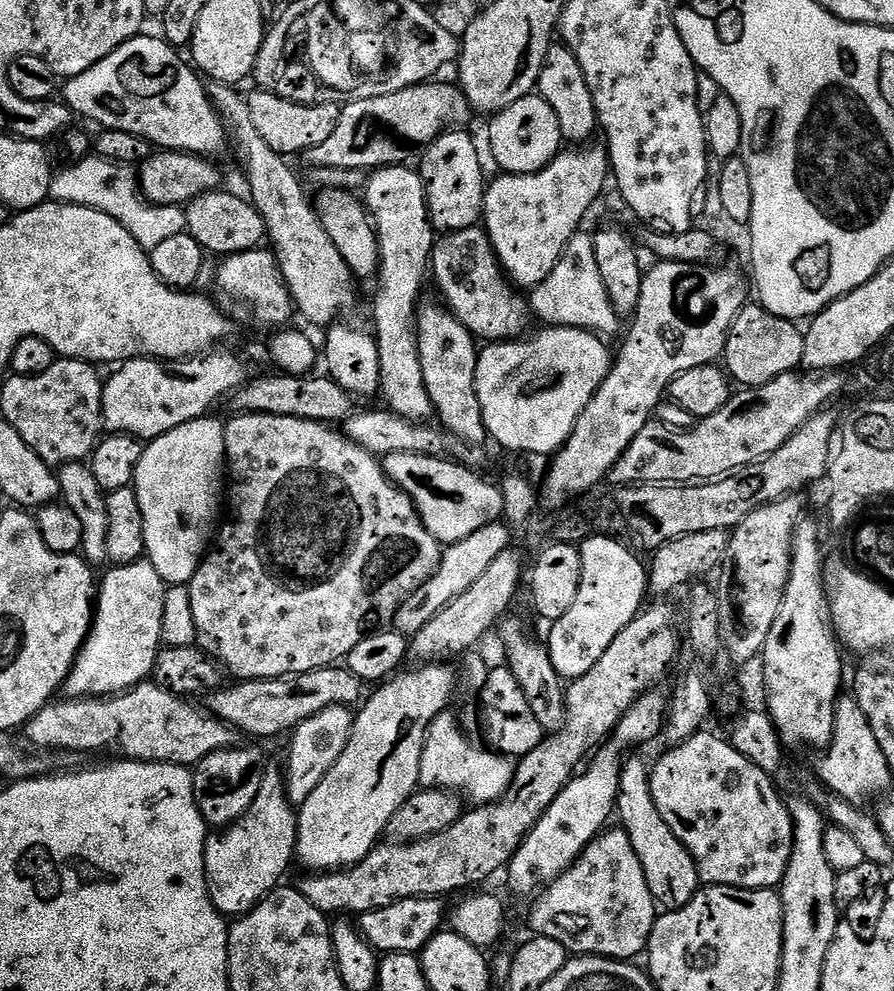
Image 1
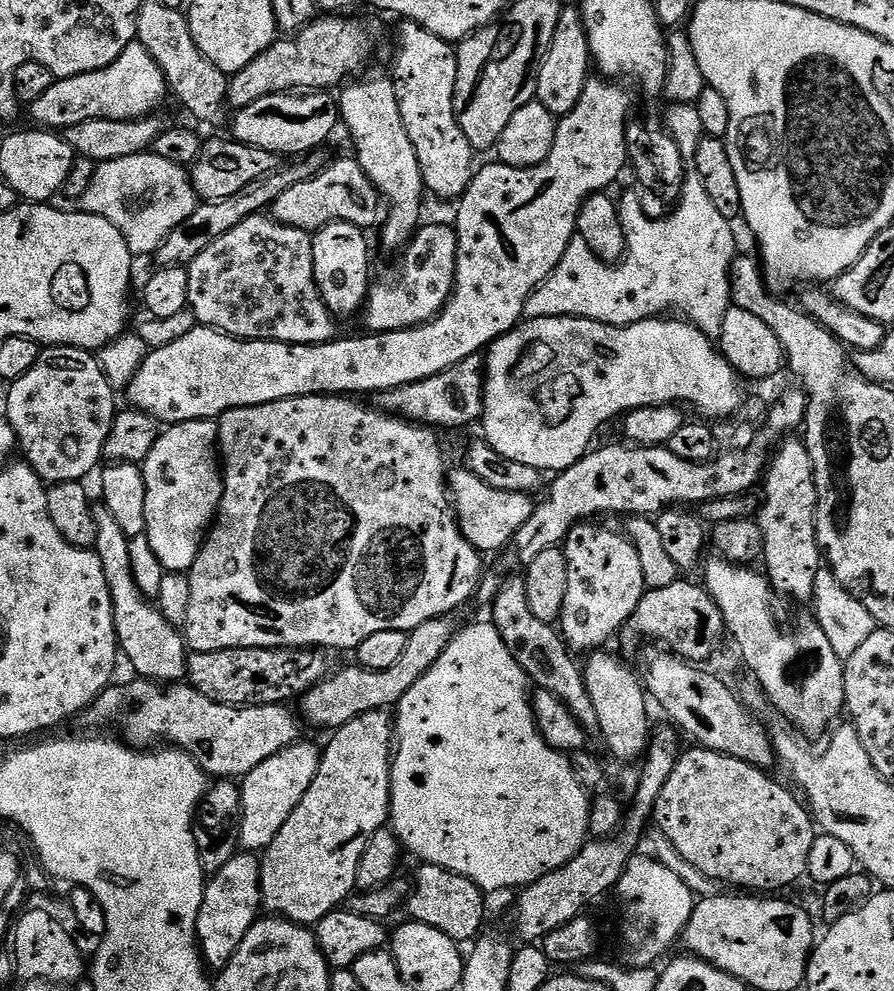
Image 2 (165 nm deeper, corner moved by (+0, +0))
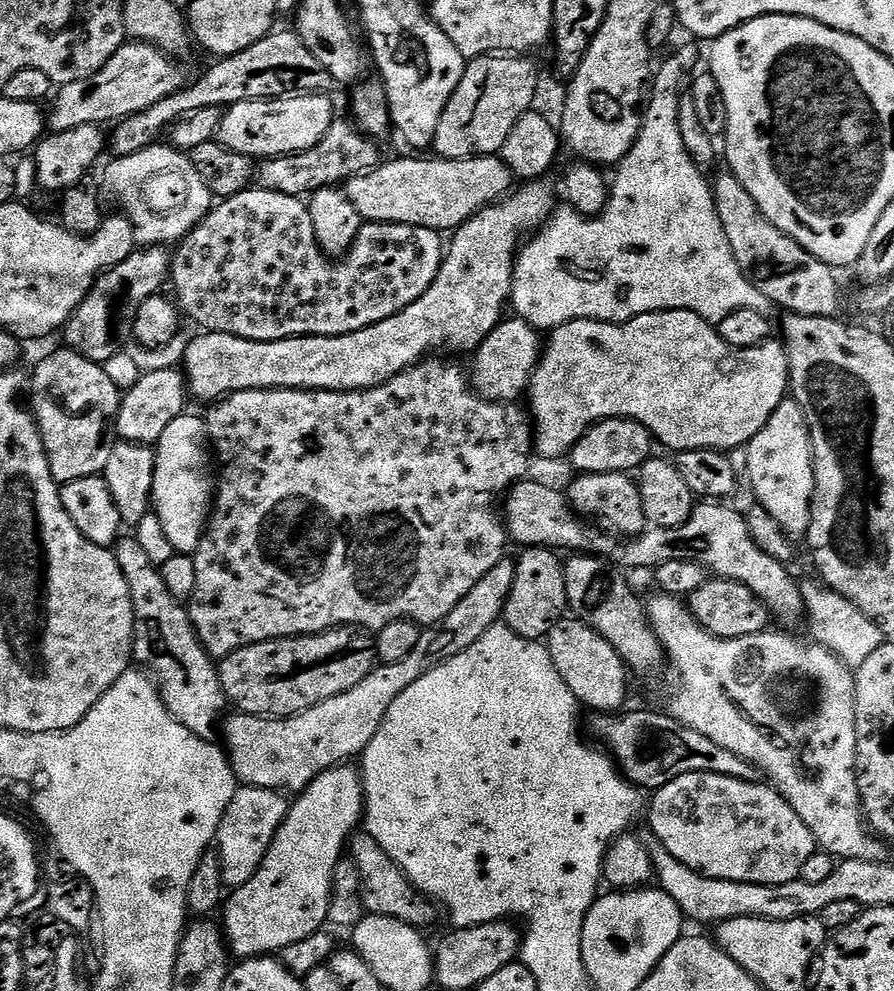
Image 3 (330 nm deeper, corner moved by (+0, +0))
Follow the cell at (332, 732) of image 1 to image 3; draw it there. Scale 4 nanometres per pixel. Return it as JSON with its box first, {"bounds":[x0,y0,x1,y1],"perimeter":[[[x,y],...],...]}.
{"bounds":[215,787,289,889],"perimeter":[[[237,787],[230,806],[226,806],[226,814],[222,814],[215,839],[225,889],[241,888],[243,884],[250,882],[250,878],[254,878],[254,874],[258,874],[258,866],[262,866],[262,858],[266,858],[266,850],[270,850],[270,842],[274,842],[274,834],[278,834],[283,826],[289,807],[289,797],[283,791],[274,788]]]}

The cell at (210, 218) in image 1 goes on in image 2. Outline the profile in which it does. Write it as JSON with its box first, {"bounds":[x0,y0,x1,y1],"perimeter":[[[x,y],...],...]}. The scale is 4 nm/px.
{"bounds":[270,158,386,234],"perimeter":[[[354,158],[336,160],[333,164],[331,161],[314,178],[298,182],[298,186],[286,190],[286,194],[281,194],[270,209],[272,219],[309,234],[321,232],[334,222],[346,222],[365,230],[375,229],[385,212],[386,201],[380,190],[370,178],[366,178],[362,166]]]}

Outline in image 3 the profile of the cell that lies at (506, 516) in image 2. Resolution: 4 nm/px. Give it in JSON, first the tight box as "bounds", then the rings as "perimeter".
{"bounds":[506,478,806,624],"perimeter":[[[525,478],[513,484],[506,496],[506,501],[508,500],[506,531],[515,543],[516,540],[520,543],[520,546],[524,548],[551,548],[553,550],[572,548],[568,550],[575,550],[580,554],[599,554],[624,570],[629,570],[628,568],[655,570],[668,560],[698,562],[713,577],[737,580],[742,582],[744,586],[750,586],[750,590],[754,590],[756,597],[767,606],[769,613],[775,619],[777,616],[778,619],[785,620],[788,624],[794,623],[795,620],[802,619],[803,621],[805,619],[806,609],[797,578],[795,579],[788,573],[790,571],[789,565],[770,558],[770,554],[766,554],[766,550],[762,550],[758,546],[758,542],[754,542],[743,511],[735,512],[734,509],[727,508],[729,505],[724,502],[704,502],[692,509],[690,518],[686,522],[682,522],[682,526],[674,526],[673,528],[649,527],[638,536],[617,538],[615,535],[612,535],[613,537],[604,536],[602,529],[595,528],[595,526],[600,526],[581,518],[561,489],[559,492],[558,489],[551,488],[548,484],[539,484],[538,481],[532,479]]]}

